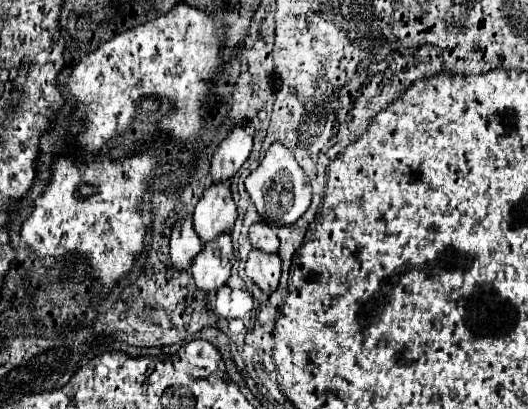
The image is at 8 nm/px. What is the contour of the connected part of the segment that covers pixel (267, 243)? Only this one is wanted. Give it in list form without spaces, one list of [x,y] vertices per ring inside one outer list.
[[[262,223],[252,225],[250,233],[248,233],[248,241],[252,243],[254,249],[258,249],[262,253],[276,253],[278,251],[278,237],[268,225],[262,225]]]

